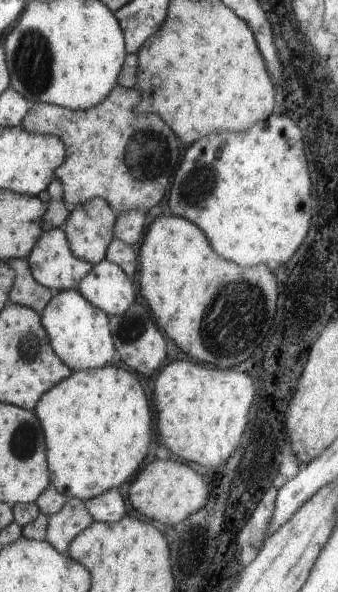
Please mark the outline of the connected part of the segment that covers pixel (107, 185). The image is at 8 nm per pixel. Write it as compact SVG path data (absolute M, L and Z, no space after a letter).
M116 85L114 90L104 98L104 102L86 110L72 110L43 102L31 104L22 120L21 127L29 133L57 136L66 147L66 158L53 173L55 178L62 183L62 198L69 207L80 206L98 197L103 198L118 213L130 210L146 213L150 208L162 202L168 181L176 172L184 147L158 114L140 114L135 111L140 98L139 89Z

